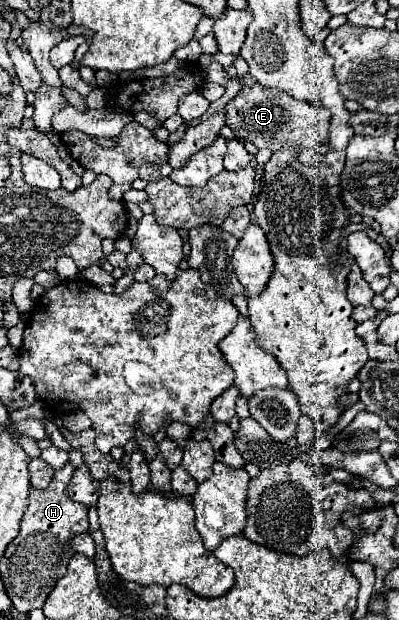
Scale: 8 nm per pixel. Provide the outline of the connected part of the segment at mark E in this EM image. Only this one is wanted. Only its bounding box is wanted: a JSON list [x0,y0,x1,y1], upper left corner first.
[226,83,322,149]

